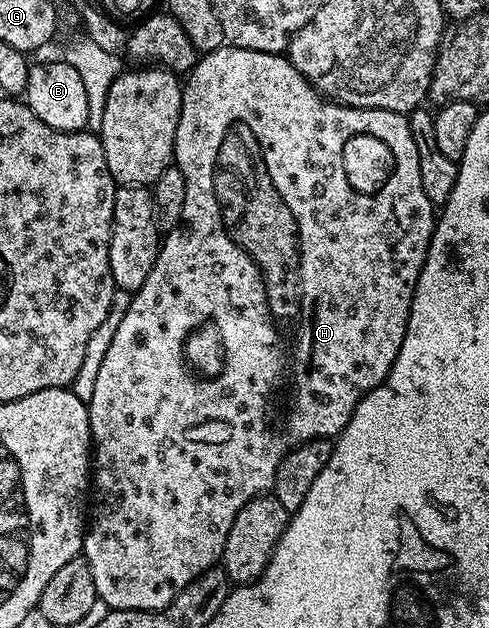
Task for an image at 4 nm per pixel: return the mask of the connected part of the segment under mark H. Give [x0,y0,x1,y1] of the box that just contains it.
[83,44,435,610]

